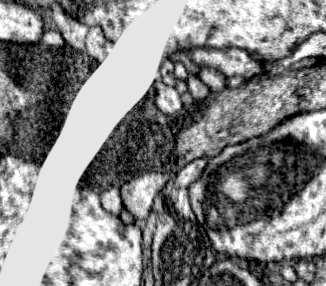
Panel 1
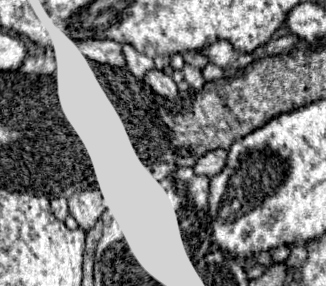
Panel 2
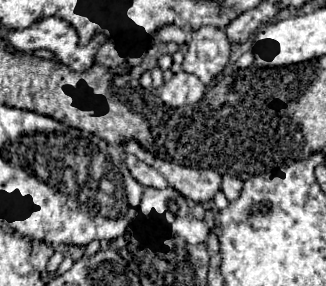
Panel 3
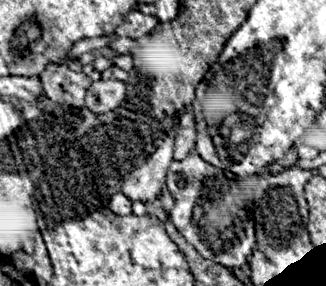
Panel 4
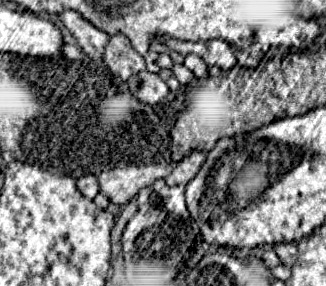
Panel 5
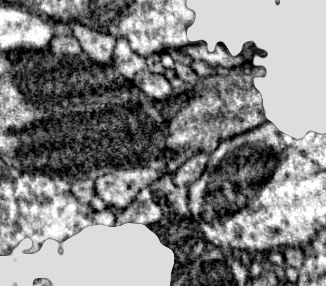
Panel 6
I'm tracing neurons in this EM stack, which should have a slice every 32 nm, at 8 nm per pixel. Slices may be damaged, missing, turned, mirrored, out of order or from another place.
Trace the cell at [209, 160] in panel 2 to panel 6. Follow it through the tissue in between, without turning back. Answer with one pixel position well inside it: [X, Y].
[194, 169]

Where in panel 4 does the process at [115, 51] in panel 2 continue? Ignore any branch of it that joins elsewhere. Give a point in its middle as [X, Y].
[24, 88]

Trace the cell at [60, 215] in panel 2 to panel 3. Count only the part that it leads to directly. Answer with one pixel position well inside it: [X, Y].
[229, 186]

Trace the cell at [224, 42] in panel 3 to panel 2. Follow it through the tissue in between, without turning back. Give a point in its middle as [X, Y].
[136, 64]

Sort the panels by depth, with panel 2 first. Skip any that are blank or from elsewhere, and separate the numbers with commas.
2, 6, 1, 5, 4, 3

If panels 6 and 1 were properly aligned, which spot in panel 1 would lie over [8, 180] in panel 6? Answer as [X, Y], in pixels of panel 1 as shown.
[4, 171]

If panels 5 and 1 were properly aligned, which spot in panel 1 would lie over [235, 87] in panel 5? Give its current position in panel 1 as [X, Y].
[252, 95]

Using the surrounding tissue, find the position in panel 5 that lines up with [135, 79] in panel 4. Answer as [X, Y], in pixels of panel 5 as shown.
[180, 95]

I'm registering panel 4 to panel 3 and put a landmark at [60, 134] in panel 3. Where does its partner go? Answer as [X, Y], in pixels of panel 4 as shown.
[228, 63]

